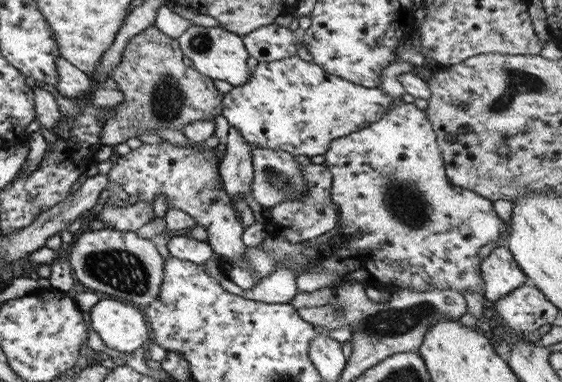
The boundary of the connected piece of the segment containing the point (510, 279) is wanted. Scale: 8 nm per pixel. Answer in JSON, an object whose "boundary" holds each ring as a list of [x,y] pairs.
{"boundary":[[[506,245],[493,248],[481,260],[479,269],[483,279],[483,295],[488,304],[520,287],[527,278]]]}

